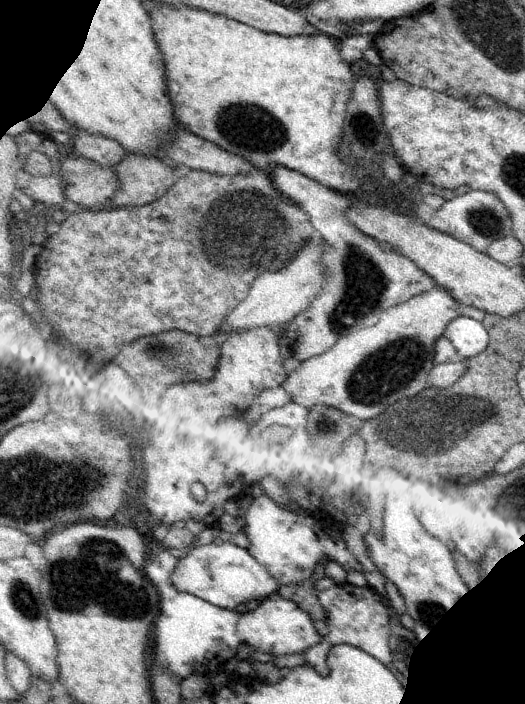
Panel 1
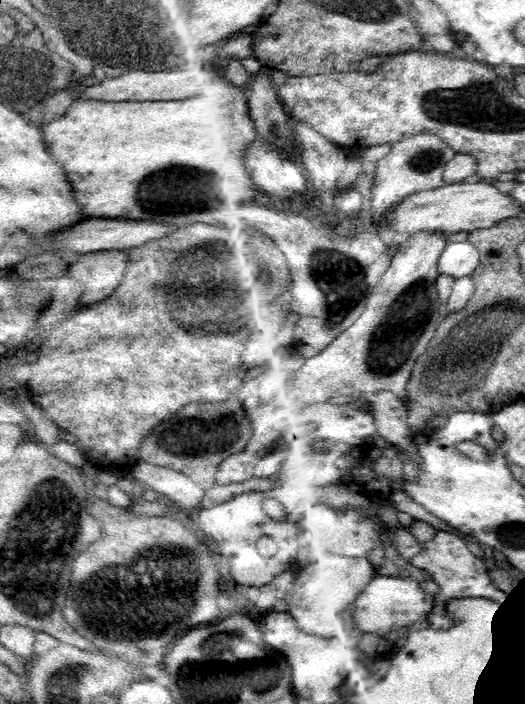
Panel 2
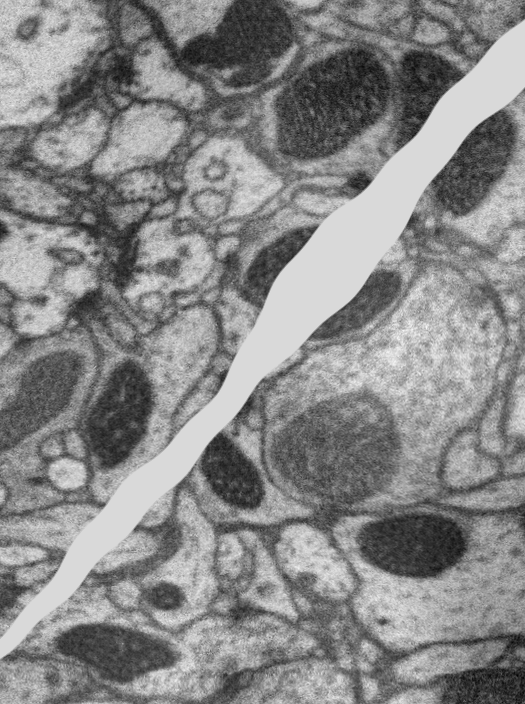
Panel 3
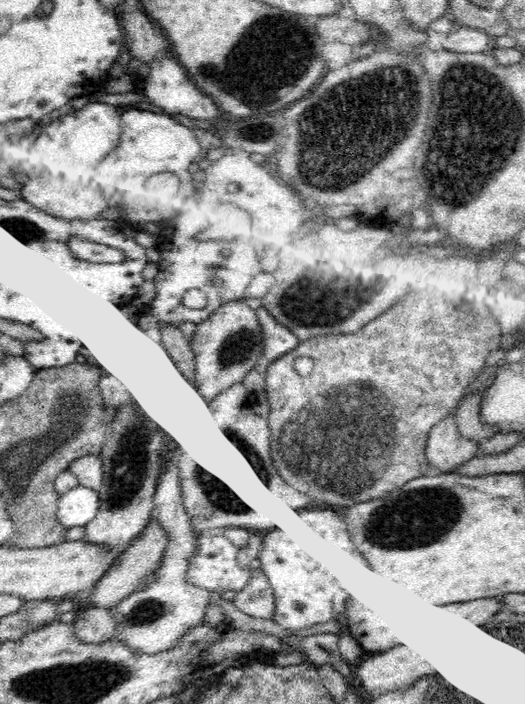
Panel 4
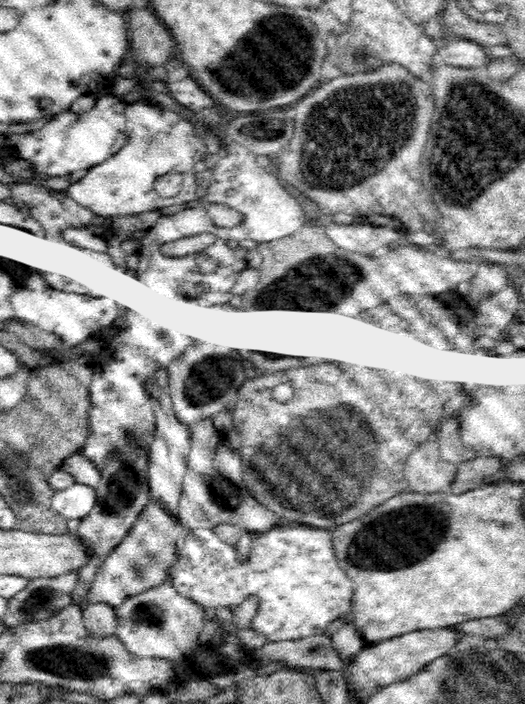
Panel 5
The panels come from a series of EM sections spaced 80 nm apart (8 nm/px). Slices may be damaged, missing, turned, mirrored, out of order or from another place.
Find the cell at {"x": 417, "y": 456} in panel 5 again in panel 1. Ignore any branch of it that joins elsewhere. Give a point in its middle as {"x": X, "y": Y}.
{"x": 143, "y": 177}

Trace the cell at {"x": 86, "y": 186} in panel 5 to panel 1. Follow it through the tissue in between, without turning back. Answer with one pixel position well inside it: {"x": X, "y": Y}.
{"x": 228, "y": 574}

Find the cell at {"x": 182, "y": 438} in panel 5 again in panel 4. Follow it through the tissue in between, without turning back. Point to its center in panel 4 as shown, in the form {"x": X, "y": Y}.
{"x": 159, "y": 617}

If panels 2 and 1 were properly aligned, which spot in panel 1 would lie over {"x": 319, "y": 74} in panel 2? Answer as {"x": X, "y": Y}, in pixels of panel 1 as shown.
{"x": 428, "y": 91}

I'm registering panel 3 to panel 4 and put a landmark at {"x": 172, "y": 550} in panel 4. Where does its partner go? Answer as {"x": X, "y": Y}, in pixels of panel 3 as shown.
{"x": 188, "y": 543}

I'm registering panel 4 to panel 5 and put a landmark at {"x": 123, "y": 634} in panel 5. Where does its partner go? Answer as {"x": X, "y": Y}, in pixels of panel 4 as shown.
{"x": 119, "y": 645}

